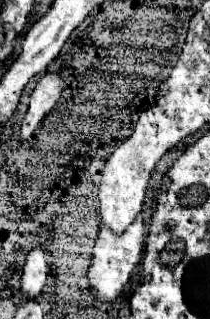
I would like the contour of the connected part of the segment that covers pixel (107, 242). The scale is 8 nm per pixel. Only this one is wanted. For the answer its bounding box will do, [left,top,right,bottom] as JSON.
[88,215,146,301]

